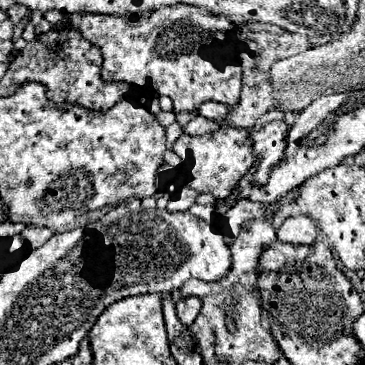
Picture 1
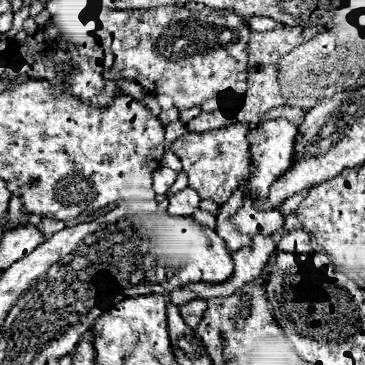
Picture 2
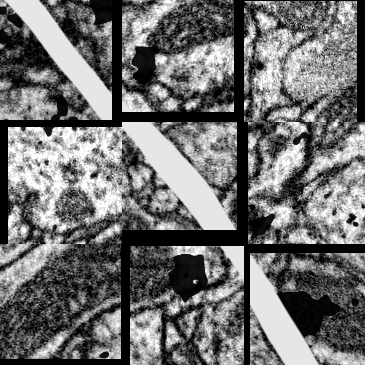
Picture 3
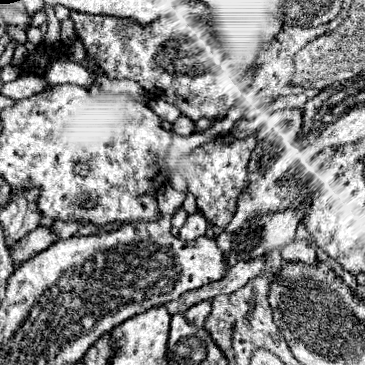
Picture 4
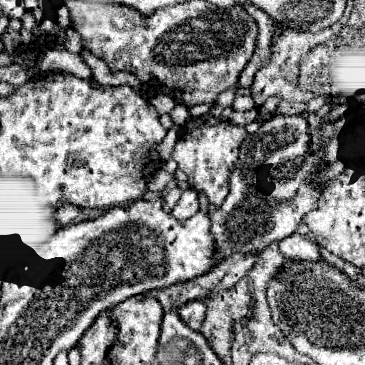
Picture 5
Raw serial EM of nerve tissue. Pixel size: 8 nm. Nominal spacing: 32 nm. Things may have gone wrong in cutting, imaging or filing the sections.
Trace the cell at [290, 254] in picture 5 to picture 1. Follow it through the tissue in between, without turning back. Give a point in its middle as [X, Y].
[300, 230]

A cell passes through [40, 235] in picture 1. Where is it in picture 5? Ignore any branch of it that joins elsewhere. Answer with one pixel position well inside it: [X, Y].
[67, 213]

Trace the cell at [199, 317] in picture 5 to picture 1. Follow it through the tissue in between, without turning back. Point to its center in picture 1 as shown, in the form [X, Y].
[187, 310]

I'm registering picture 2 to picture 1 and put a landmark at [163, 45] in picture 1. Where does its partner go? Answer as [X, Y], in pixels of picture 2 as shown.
[169, 44]

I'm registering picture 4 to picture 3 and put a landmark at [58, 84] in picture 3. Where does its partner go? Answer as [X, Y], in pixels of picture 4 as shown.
[84, 82]

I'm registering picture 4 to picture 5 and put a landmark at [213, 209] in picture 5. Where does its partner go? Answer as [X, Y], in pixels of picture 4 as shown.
[218, 230]

